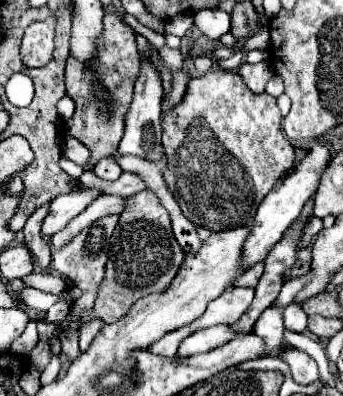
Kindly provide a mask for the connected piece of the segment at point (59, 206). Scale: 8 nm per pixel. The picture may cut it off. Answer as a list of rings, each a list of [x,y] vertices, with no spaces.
[[[76,187],[70,193],[58,195],[52,201],[50,213],[42,223],[42,233],[54,235],[56,231],[60,231],[60,227],[64,227],[64,223],[70,223],[76,215],[80,215],[80,211],[84,211],[84,207],[88,207],[88,203],[92,203],[100,195],[102,191],[96,191],[94,187]]]

